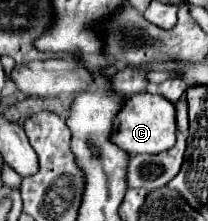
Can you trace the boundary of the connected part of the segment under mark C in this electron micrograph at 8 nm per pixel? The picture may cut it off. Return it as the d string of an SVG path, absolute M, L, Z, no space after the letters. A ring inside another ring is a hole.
M140 92L128 98L126 106L116 116L116 130L112 132L112 142L120 144L128 154L158 154L170 150L176 144L176 108L174 104L160 96Z

